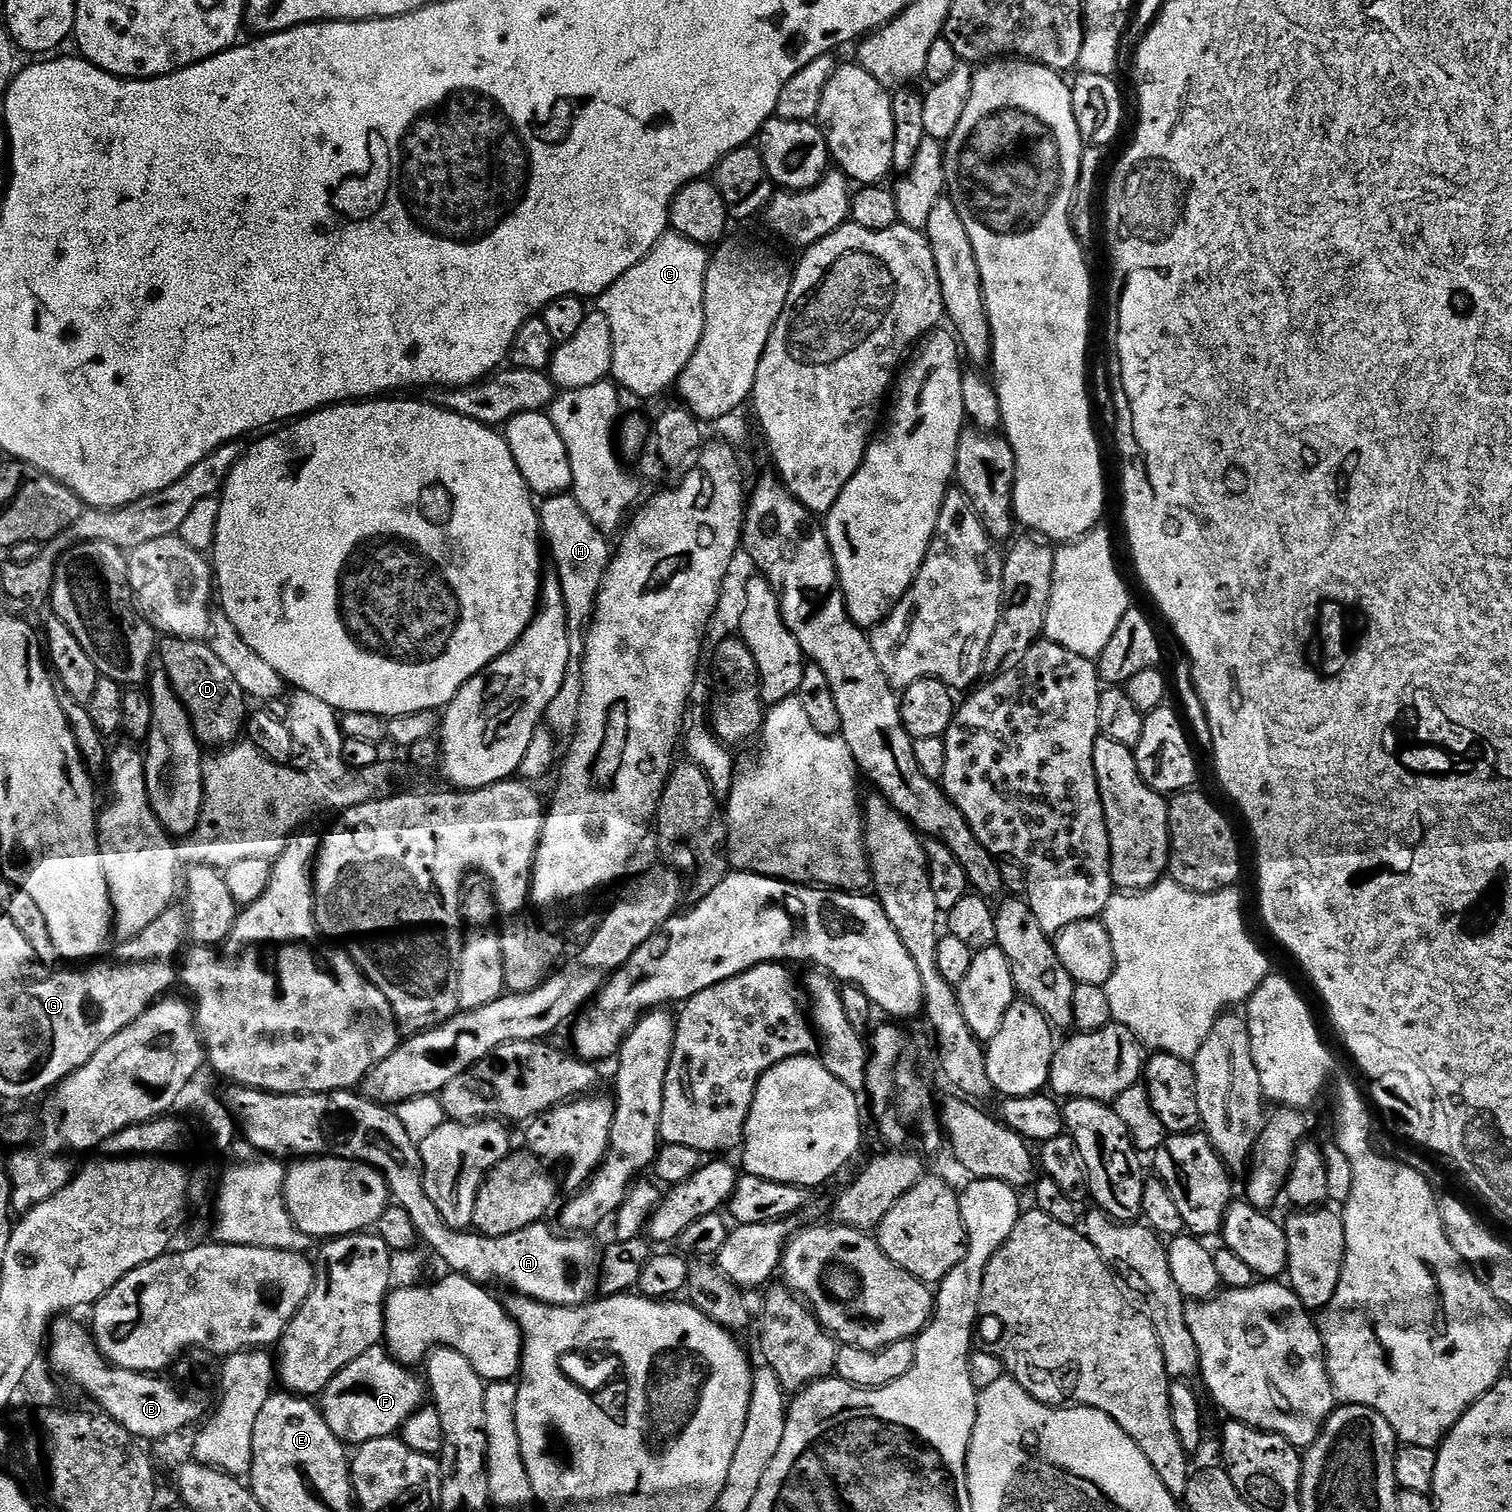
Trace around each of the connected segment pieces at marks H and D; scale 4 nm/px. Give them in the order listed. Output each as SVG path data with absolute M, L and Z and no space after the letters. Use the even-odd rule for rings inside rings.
M560 493L556 496L545 497L538 506L540 513L541 533L543 534L547 549L552 552L554 571L559 574L559 582L562 583L562 594L566 601L567 629L569 630L570 657L566 664L566 676L558 695L550 702L545 712L545 725L557 737L571 737L575 733L578 710L581 706L582 690L584 689L584 658L585 644L588 632L592 627L592 616L596 611L597 594L611 564L612 546L608 544L607 535L602 533L594 522L590 521L586 512L580 506L571 493Z
M165 635L158 644L158 660L164 663L161 664L162 671L168 675L178 698L186 706L192 729L196 731L196 738L201 745L231 745L245 727L246 697L238 682L234 682L230 670L226 670L225 664L214 655L208 643Z

